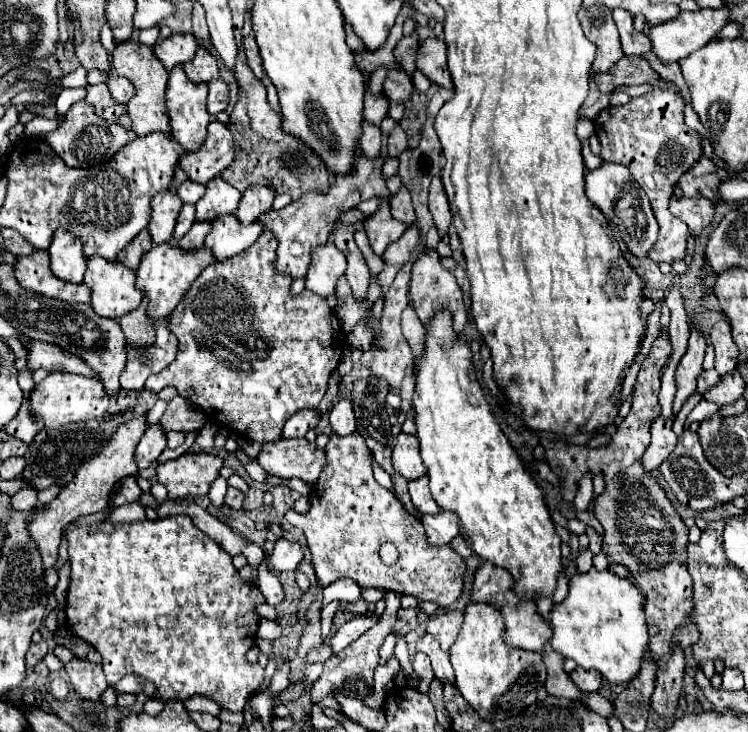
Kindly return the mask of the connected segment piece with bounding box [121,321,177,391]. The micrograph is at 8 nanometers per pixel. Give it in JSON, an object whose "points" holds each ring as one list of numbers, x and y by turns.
{"points":[[163,321,157,323,157,339,153,345,133,349,129,343,125,343,125,347,127,363,121,371,121,389,125,391,141,391,145,379,165,369,177,355,177,339]]}

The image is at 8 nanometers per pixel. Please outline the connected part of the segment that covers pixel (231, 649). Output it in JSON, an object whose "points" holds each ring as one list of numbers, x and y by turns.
{"points":[[187,515,157,519,157,521,139,521,139,523,97,523,97,525,79,525,73,523,67,531,69,541,69,563,71,563,71,585,67,591,67,607,65,607,65,625,67,629,81,637,83,641,91,643,103,657,103,673,109,681,109,685,115,685,119,679,123,679,127,673,135,673,145,681,153,681,157,687,157,699,169,701,169,699,189,699,195,695,205,695,219,703,223,709,229,711,243,711,247,701,261,691,261,685,265,681,265,669,259,665,251,665,247,661,247,651,255,643,257,627,261,617,257,615,257,605,265,603,265,597,257,589,257,585,245,583,239,577,239,571,231,563,231,555,225,553,209,535,205,535,201,529,195,527,195,523]]}

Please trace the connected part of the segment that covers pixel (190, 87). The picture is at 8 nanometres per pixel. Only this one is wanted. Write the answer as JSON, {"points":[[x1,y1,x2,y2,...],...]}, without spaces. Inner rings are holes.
{"points":[[177,65,171,71,169,83,167,83,167,93,165,93,165,105,167,105,167,115,169,115,169,127,171,135,185,145,187,151,195,151,201,147,201,143,207,137,207,125,211,121,211,115,207,113,207,83,193,83,185,77,185,71,181,65]]}

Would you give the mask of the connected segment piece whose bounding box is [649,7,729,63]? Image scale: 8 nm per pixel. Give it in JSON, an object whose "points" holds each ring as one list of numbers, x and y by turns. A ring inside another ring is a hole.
{"points":[[721,7,721,9,699,9,699,11,685,11,679,13,673,21,665,23,665,25,657,25,655,29,651,29,649,37,653,41,653,51,659,55,661,61,679,61,681,57,687,57,689,53,701,49,707,41,711,41,713,37,717,37,717,33,727,25,729,21,729,9]]}

